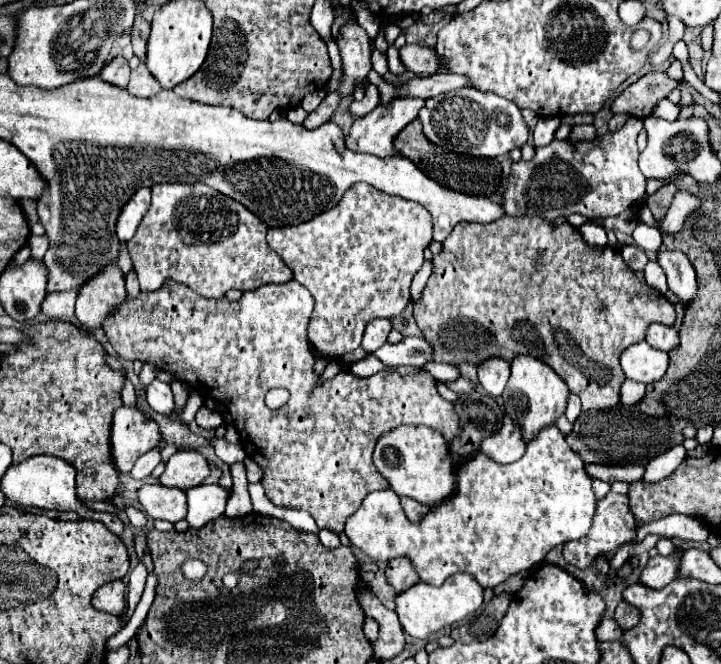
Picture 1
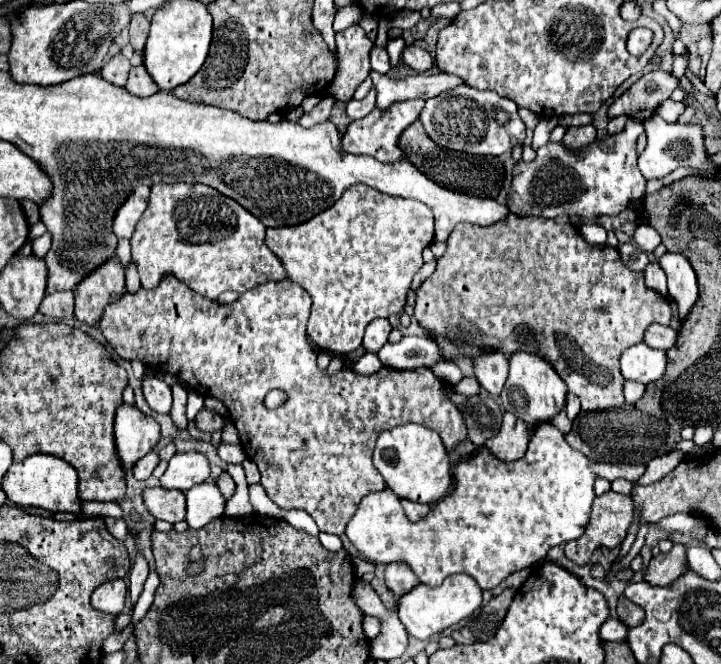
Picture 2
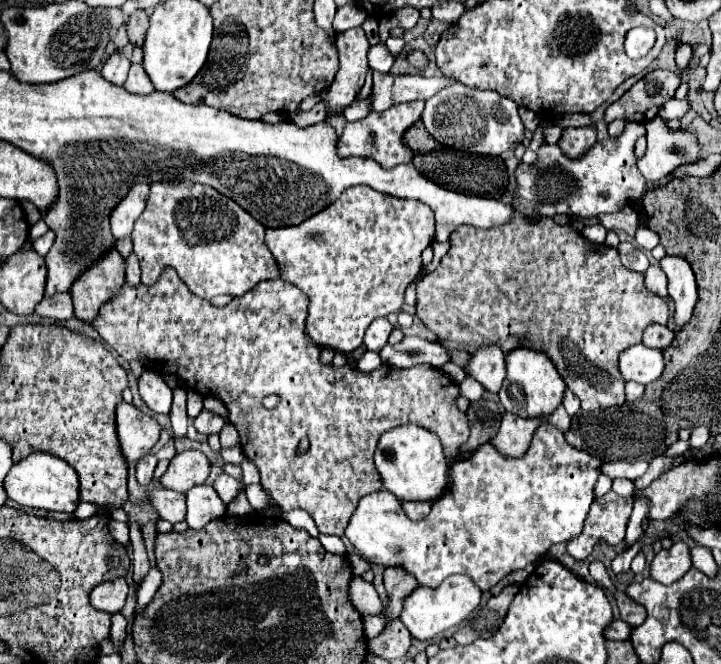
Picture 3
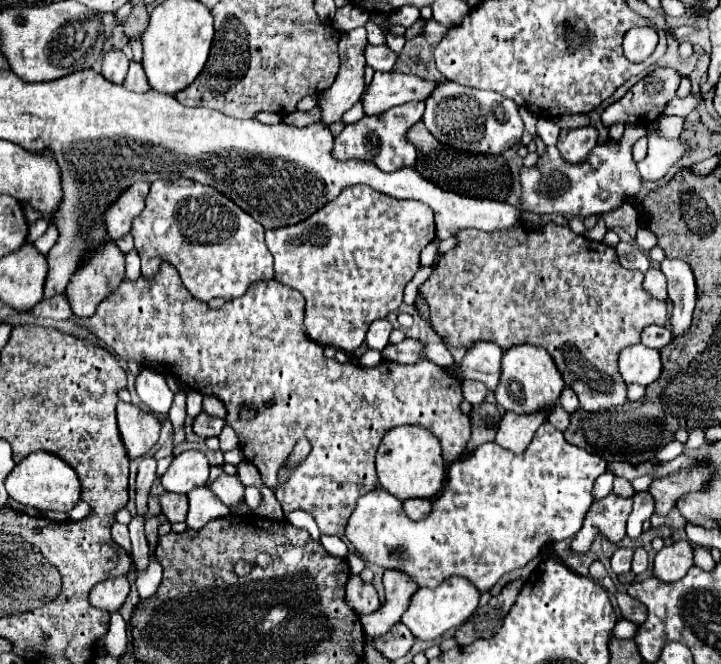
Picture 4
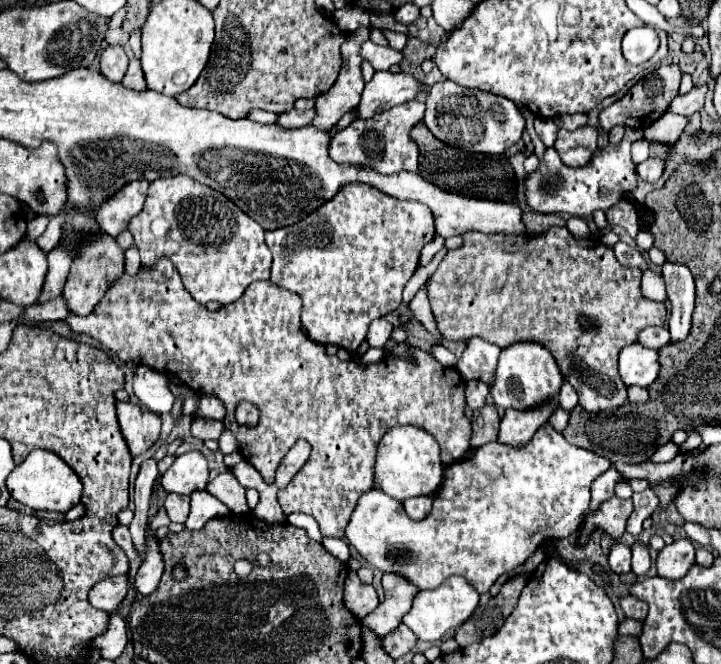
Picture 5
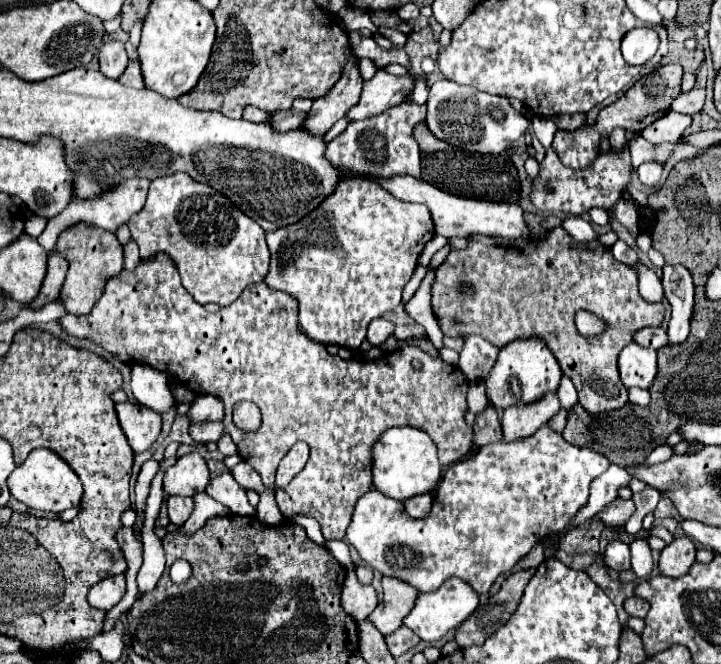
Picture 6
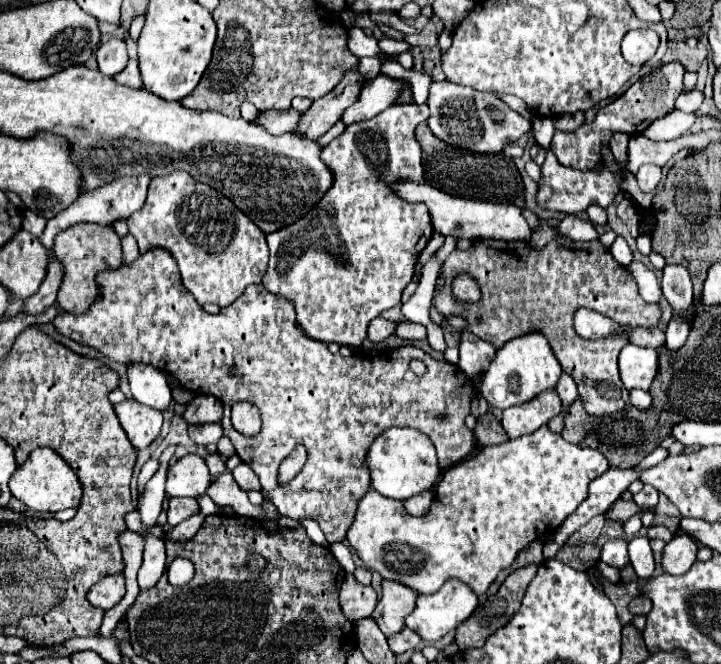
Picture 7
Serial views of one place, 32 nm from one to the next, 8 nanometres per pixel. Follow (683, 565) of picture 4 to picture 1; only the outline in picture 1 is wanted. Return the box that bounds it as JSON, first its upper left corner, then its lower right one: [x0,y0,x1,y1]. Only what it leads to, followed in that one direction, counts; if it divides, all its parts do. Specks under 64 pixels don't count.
[640,548,682,588]

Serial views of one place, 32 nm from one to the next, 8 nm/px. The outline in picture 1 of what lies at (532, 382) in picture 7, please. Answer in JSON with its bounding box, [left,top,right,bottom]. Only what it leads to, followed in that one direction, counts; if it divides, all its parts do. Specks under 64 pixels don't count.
[502,356,568,442]

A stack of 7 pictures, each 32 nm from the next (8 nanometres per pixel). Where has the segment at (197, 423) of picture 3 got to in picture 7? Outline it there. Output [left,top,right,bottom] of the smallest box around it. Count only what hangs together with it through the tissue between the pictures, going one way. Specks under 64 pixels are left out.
[188,424,222,446]

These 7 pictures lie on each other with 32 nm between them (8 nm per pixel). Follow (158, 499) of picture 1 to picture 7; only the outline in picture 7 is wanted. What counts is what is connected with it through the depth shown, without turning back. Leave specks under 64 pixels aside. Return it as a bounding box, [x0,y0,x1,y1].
[168,498,200,526]

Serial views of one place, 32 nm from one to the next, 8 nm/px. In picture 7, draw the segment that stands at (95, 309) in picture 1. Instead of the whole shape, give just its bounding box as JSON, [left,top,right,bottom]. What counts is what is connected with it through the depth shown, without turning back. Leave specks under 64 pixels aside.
[54,222,122,314]

